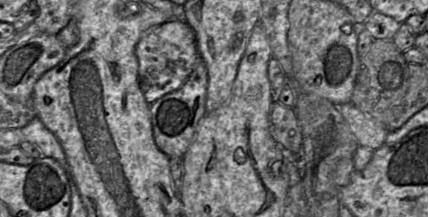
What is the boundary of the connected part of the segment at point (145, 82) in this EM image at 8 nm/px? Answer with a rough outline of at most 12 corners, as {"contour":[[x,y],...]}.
{"contour":[[183,19],[147,31],[135,48],[151,104],[179,89],[199,60]]}

